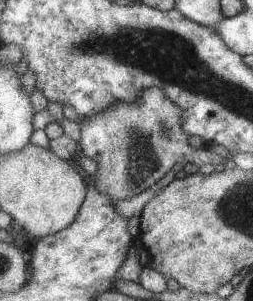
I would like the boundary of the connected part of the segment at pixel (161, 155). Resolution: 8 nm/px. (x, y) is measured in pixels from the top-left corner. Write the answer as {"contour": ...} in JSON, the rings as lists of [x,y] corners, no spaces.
{"contour":[[[148,88],[143,96],[133,101],[120,100],[110,108],[96,112],[82,120],[81,147],[86,156],[97,161],[97,188],[114,199],[136,197],[158,181],[162,181],[178,163],[228,163],[228,158],[214,153],[208,147],[190,145],[190,134],[183,128],[183,109],[160,88]]]}

